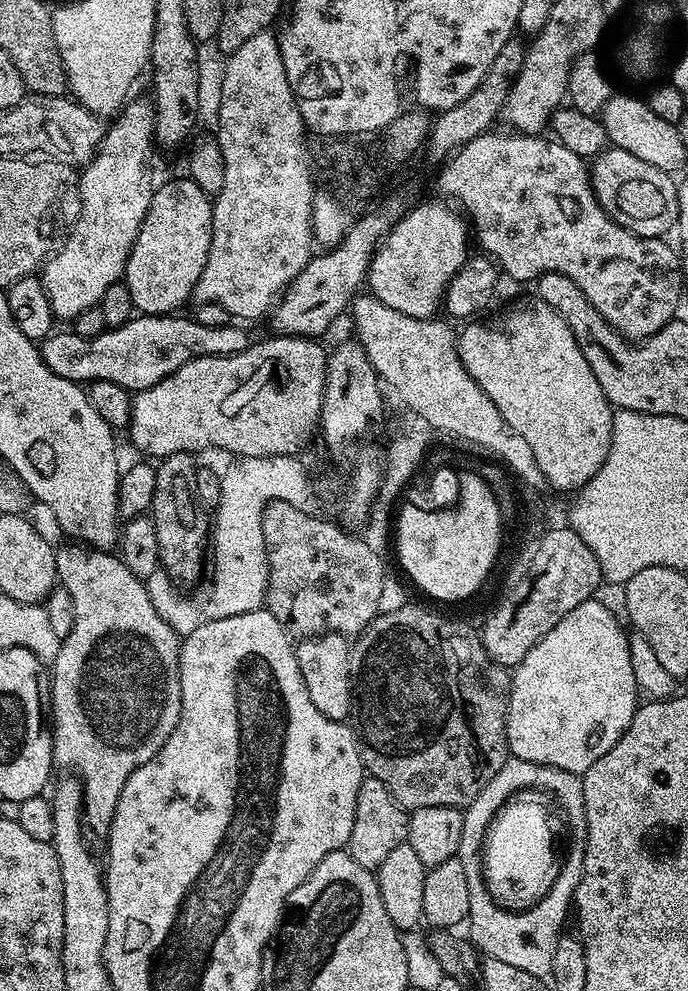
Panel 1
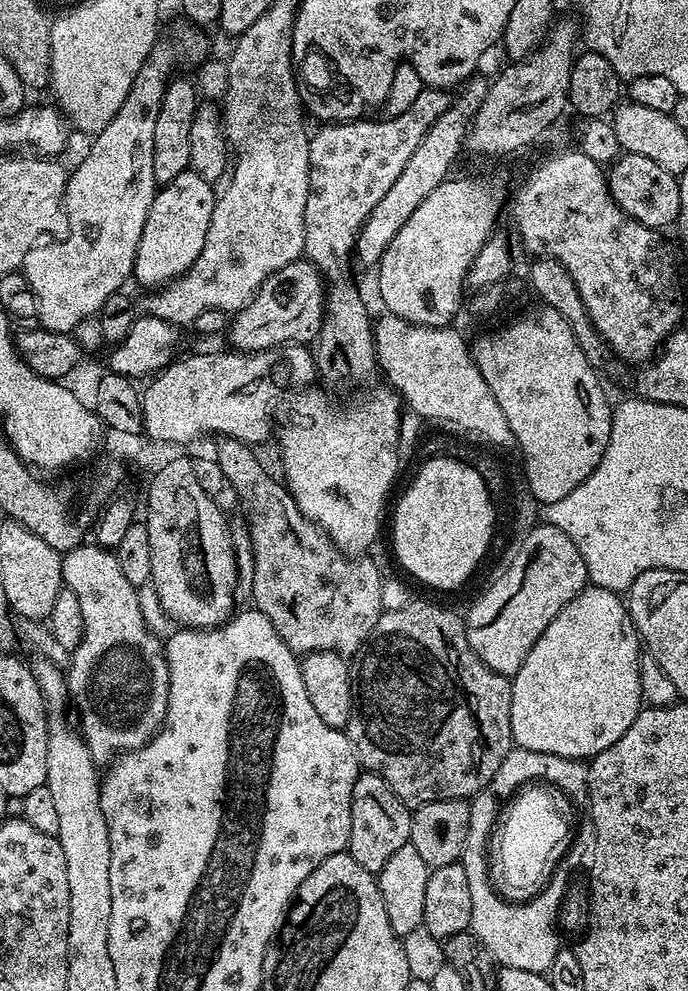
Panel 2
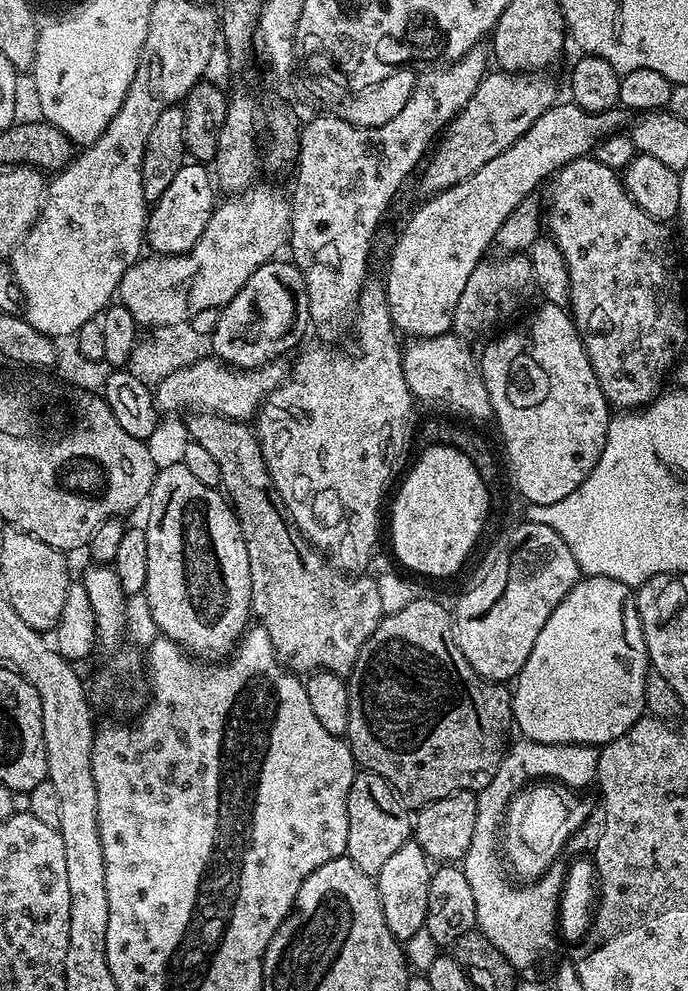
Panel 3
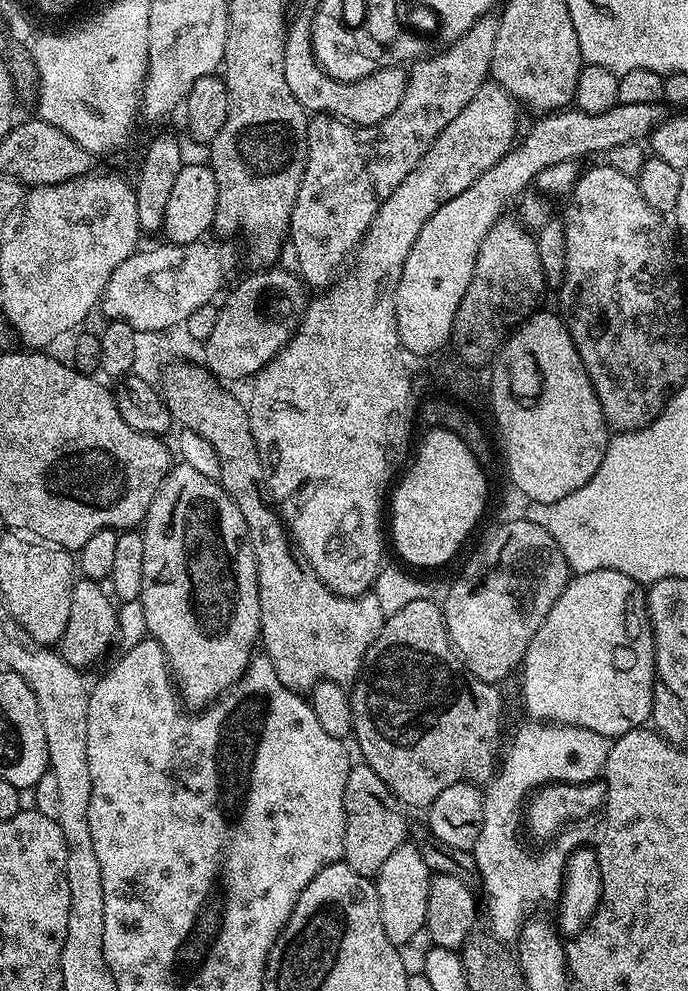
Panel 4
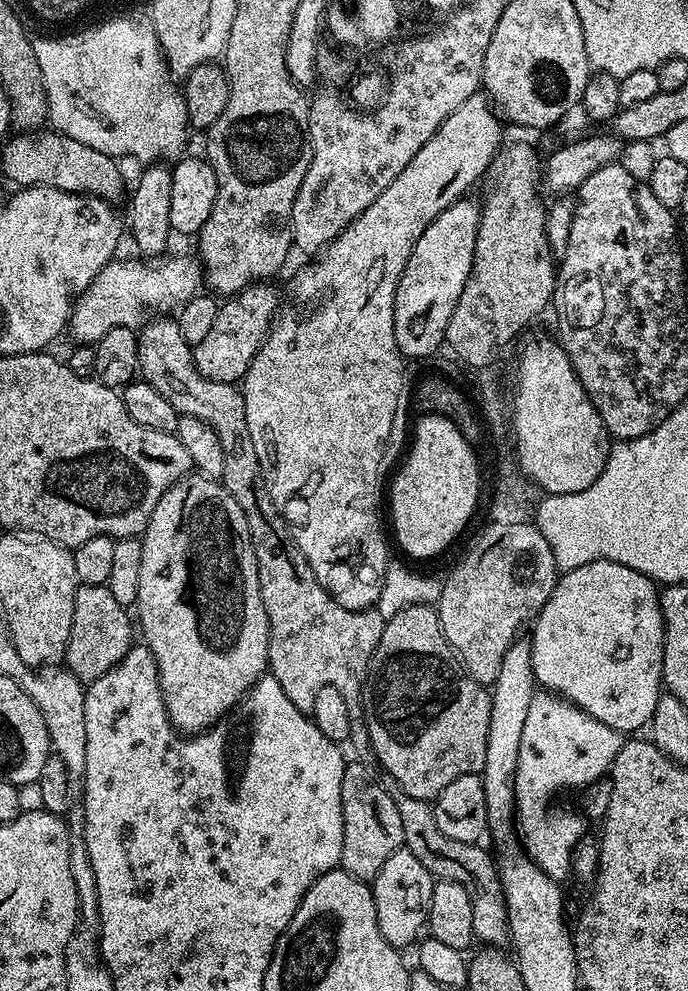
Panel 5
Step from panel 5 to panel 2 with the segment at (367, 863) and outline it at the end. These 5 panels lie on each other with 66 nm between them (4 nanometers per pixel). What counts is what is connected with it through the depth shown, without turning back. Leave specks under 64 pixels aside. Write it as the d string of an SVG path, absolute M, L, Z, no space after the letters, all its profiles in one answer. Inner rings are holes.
M364 770L354 782L354 794L350 798L350 838L347 853L362 866L362 870L378 874L390 857L402 846L410 843L410 822L412 812L390 790L390 786L378 774Z

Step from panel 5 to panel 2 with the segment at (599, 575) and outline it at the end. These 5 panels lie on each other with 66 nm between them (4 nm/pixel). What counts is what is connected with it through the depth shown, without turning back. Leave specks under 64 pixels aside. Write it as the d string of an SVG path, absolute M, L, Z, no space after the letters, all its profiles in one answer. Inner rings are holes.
M589 586L579 592L546 626L542 638L534 642L526 662L511 677L512 701L510 702L510 726L512 742L517 748L534 750L542 754L554 754L558 758L587 761L606 746L614 746L630 722L640 712L642 697L638 670L642 655L642 641L632 625L628 605L617 593Z

